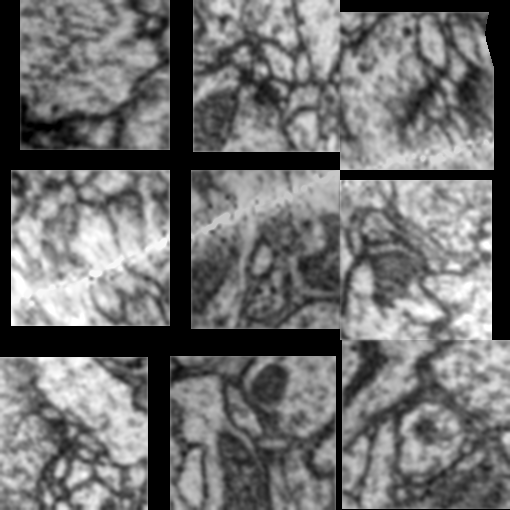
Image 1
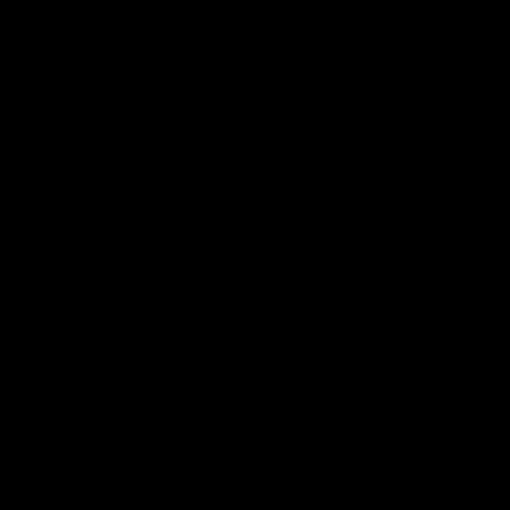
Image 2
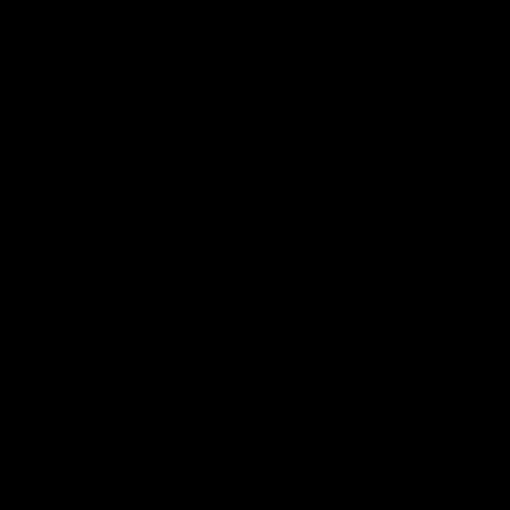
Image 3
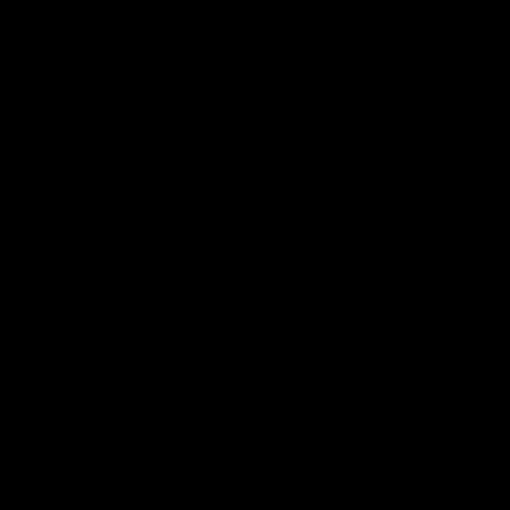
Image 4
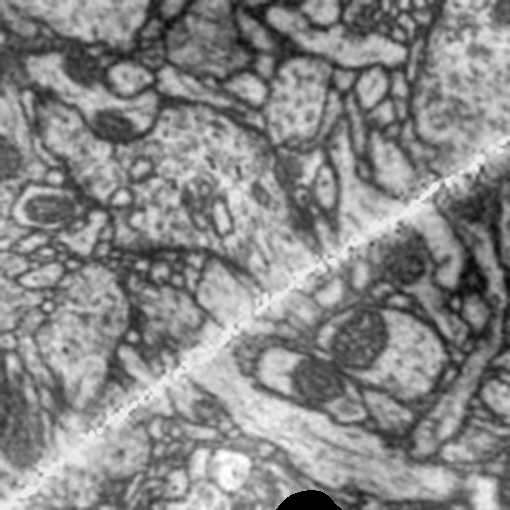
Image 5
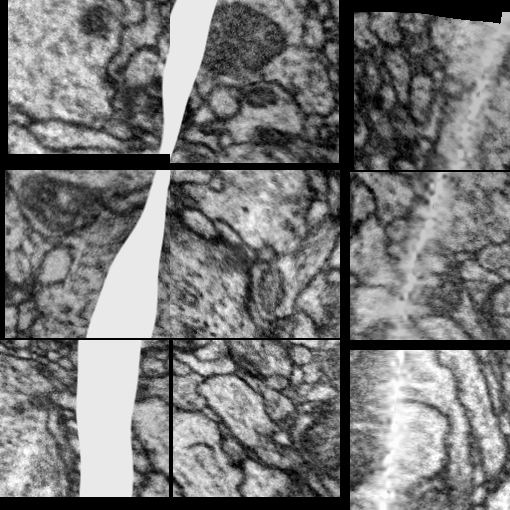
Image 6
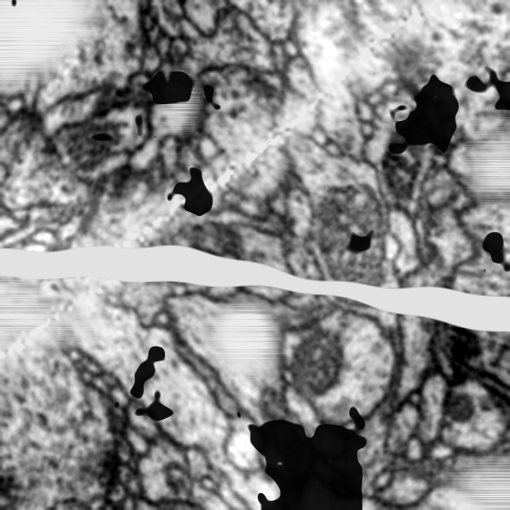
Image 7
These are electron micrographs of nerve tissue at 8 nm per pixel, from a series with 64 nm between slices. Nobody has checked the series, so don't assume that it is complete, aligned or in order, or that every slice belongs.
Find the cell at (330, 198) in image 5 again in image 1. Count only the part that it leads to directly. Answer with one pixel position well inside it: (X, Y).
(263, 261)

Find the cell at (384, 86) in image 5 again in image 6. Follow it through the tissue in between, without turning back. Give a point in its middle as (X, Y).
(362, 203)

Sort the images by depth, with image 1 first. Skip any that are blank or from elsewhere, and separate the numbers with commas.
1, 7, 6, 5

